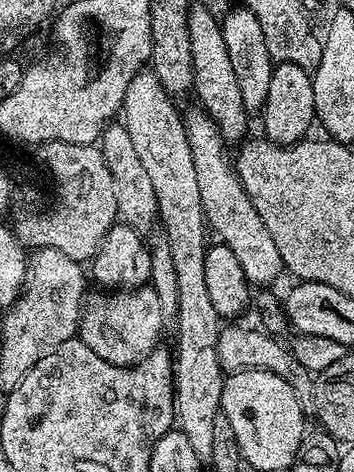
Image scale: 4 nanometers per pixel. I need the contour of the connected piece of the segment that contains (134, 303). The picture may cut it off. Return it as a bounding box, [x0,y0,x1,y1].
[77,286,165,368]

